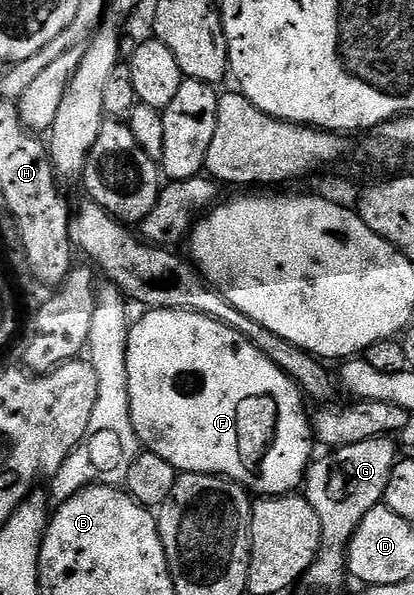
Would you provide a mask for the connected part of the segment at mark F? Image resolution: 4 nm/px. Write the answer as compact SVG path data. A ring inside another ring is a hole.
M146 313L146 316L139 323L137 320L131 326L131 342L126 350L130 420L134 426L134 432L138 435L139 444L145 450L164 457L164 461L168 461L168 465L172 465L180 473L191 471L192 473L204 473L205 475L221 475L234 480L235 483L242 484L247 491L257 493L262 497L288 495L297 492L303 486L307 470L312 462L312 456L315 454L315 452L313 453L314 447L316 448L315 440L312 438L312 419L308 411L306 415L307 400L304 398L302 388L289 375L283 373L275 363L268 361L268 357L264 357L264 353L260 353L260 349L256 349L256 345L252 345L248 341L248 337L236 333L236 329L232 329L212 317L207 315L197 316L198 331L189 331L186 327L169 327L162 320L165 318L162 317L158 317L158 320L154 323L153 317L155 318L153 314Z

